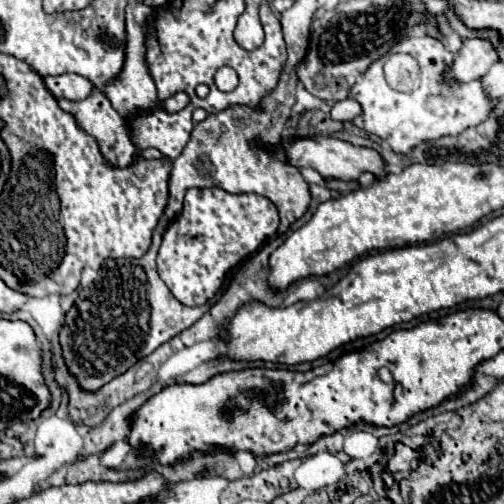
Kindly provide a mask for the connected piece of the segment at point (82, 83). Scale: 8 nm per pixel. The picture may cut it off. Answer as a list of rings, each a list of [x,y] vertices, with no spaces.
[[[60,74],[60,76],[46,76],[44,78],[46,88],[56,98],[68,98],[68,100],[84,100],[92,92],[92,84],[78,74]]]

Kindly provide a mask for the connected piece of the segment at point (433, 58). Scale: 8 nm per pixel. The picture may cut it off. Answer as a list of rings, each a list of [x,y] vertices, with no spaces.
[[[430,36],[404,38],[402,42],[398,42],[392,50],[388,51],[388,61],[394,59],[395,54],[398,53],[416,58],[420,67],[416,84],[412,88],[405,87],[404,89],[403,87],[403,90],[412,91],[404,94],[404,92],[393,89],[384,80],[382,66],[384,66],[386,58],[380,58],[360,76],[360,80],[356,80],[356,84],[352,86],[352,92],[350,92],[350,96],[362,104],[362,114],[358,118],[354,118],[352,122],[358,128],[386,140],[394,152],[408,154],[412,148],[416,148],[418,144],[422,144],[426,140],[436,140],[442,136],[456,136],[462,132],[462,128],[480,124],[480,120],[484,120],[484,116],[494,110],[494,104],[490,104],[486,108],[486,104],[478,104],[478,100],[476,100],[478,98],[476,94],[480,94],[476,90],[480,86],[480,80],[470,82],[470,84],[458,84],[458,82],[444,84],[442,82],[442,80],[446,80],[444,74],[452,66],[452,60],[456,58],[456,54],[446,50],[440,40],[430,38]]]

